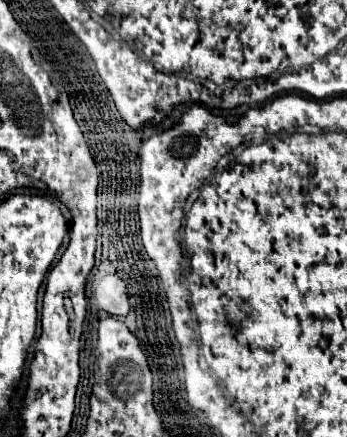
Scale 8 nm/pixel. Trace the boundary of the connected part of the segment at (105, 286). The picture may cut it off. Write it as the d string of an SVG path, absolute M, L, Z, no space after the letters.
M106 275L96 283L94 299L96 299L98 307L104 309L106 313L110 313L112 317L124 317L130 309L126 285L116 275Z

